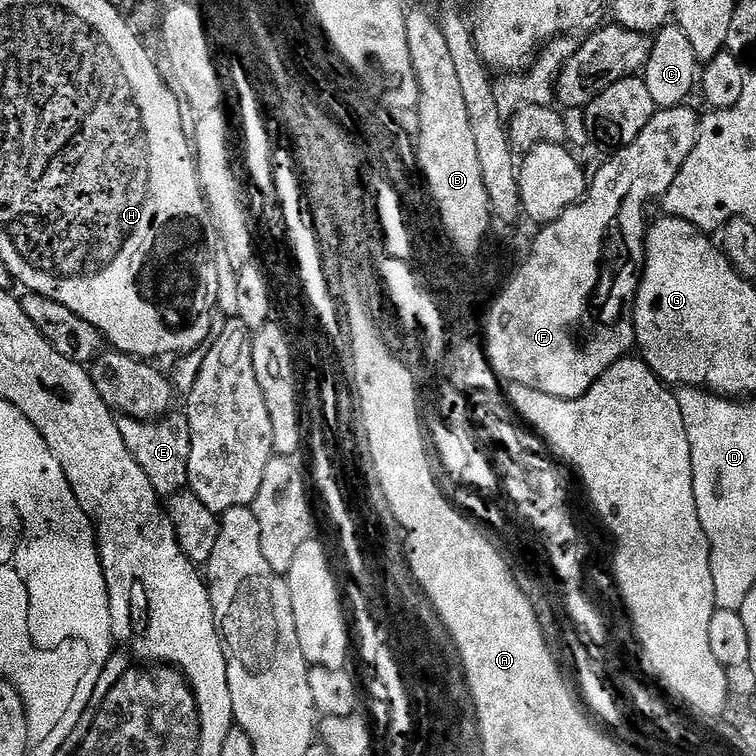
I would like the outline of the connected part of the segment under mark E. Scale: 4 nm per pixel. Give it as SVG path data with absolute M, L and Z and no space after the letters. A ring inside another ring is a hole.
M172 410L159 422L149 422L128 415L121 415L116 425L130 450L130 454L142 466L150 486L154 486L157 496L167 498L175 492L188 488L188 463L190 462L190 426L183 411ZM161 423L161 424L158 424Z

